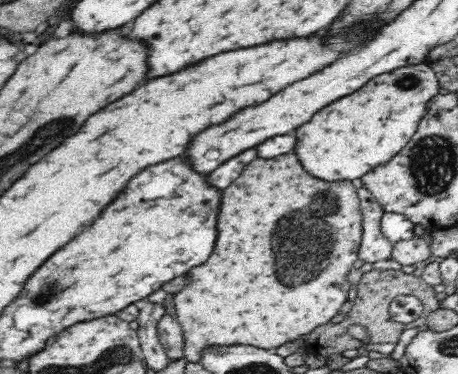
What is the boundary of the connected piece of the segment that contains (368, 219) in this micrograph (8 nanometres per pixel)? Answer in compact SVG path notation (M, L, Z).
M366 187L357 190L363 214L363 232L358 248L358 259L363 263L378 262L391 258L393 244L384 238L380 231L380 218L385 210L374 199Z

